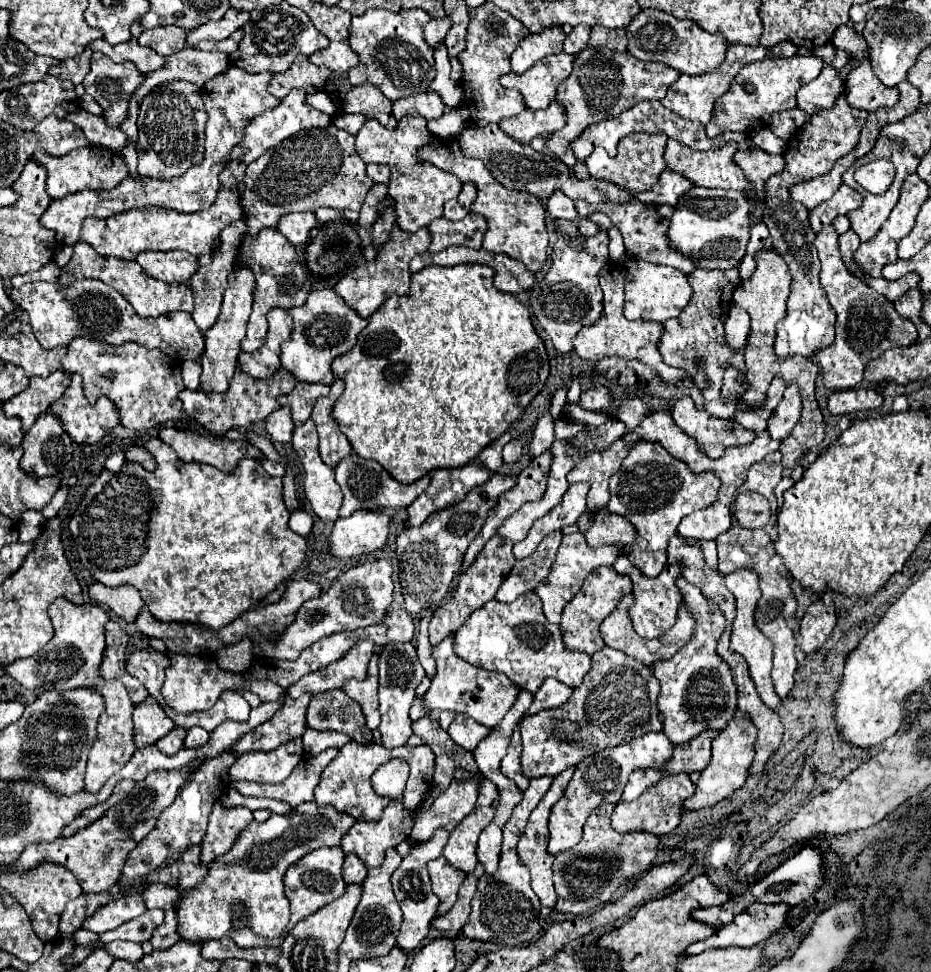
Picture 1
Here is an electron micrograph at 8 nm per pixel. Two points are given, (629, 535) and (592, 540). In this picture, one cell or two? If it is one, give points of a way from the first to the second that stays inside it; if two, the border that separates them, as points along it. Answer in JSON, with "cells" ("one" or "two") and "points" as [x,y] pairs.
{"cells":"one","points":[[608,534]]}

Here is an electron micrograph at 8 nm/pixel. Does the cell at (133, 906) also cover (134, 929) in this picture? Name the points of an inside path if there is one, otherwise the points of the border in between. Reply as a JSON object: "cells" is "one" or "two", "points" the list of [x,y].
{"cells":"two","points":[[99,935],[114,930],[137,916],[141,916],[147,909]]}

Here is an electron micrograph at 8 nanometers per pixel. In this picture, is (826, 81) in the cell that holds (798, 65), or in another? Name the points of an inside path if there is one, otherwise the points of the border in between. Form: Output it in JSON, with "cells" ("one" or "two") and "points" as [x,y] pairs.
{"cells":"two","points":[[797,107],[796,93],[799,91],[799,88],[815,80],[824,68],[823,59],[813,55]]}

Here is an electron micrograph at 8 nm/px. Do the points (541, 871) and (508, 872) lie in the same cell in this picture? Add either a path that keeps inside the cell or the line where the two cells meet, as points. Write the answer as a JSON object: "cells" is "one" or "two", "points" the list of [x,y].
{"cells":"two","points":[[541,918],[540,900],[531,888],[530,872],[522,865],[517,854],[517,844],[521,839],[521,834],[524,832],[529,817]]}

